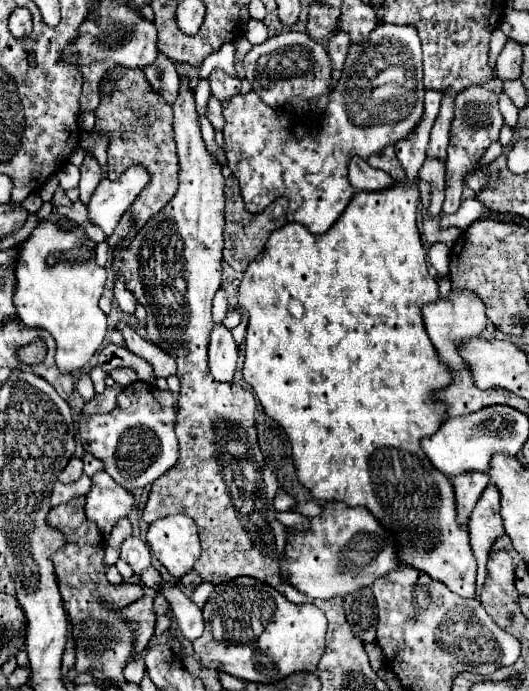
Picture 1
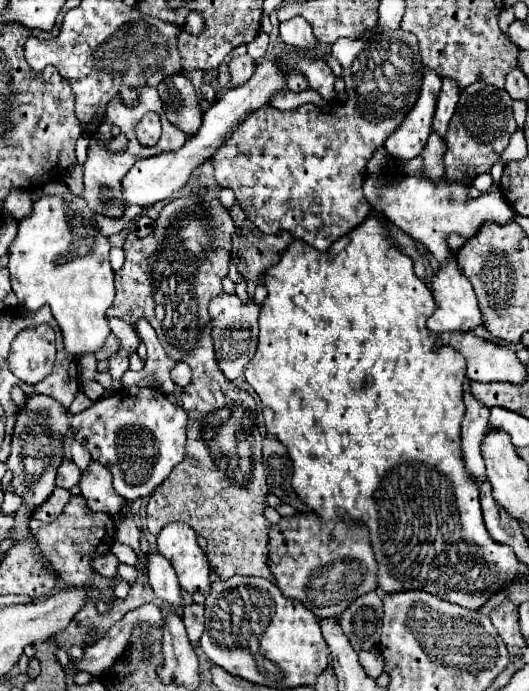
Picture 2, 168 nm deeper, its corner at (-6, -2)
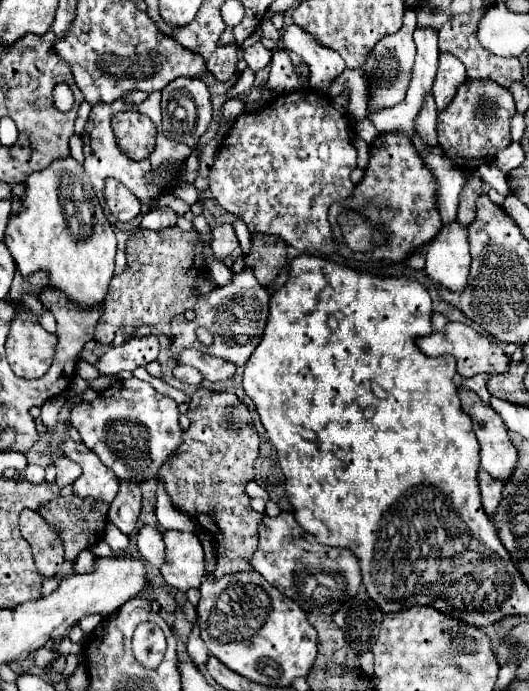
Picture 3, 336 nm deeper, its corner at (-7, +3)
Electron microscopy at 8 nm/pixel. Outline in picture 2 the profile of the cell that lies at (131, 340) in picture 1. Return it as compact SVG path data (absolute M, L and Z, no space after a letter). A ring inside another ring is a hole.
M179 362L173 370L171 370L171 380L179 386L185 388L191 382L191 368L185 362Z

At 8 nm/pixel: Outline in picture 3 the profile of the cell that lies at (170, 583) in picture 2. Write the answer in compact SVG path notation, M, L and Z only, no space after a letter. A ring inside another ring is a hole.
M144 525L138 531L138 551L142 553L142 557L148 561L148 565L156 571L160 571L160 567L164 565L164 541L162 541L162 533L156 527L148 527Z

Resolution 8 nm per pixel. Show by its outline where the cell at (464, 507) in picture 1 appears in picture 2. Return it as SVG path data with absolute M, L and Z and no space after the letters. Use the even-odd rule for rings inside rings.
M469 384L463 388L463 400L467 406L463 426L461 426L461 446L463 446L463 456L467 470L471 478L481 484L485 480L485 464L481 458L481 440L487 432L487 420L489 420L489 408L481 404L469 390Z

